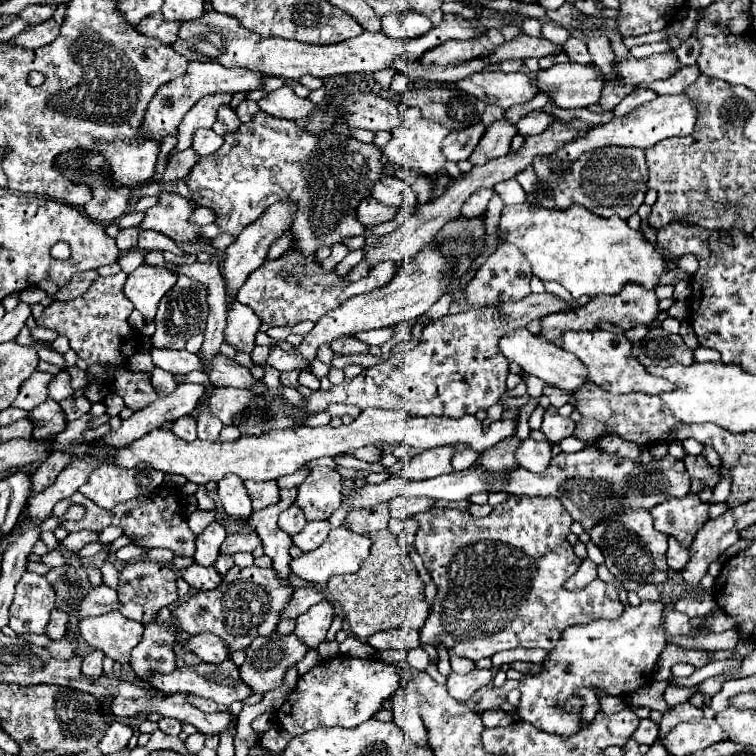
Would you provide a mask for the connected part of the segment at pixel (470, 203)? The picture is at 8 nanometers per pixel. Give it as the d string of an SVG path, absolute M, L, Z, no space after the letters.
M483 189L483 191L475 191L475 195L471 195L471 199L467 199L467 203L463 203L461 207L461 217L471 219L471 217L479 217L485 213L487 203L493 195L493 189Z

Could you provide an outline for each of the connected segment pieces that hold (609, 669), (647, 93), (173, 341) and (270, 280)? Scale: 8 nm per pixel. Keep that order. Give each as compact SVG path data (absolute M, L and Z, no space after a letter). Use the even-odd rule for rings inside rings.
M659 599L657 603L643 601L639 607L625 607L623 615L615 621L599 619L595 623L563 631L559 643L543 661L543 669L535 677L521 677L519 717L553 735L575 735L581 727L581 717L577 713L569 713L565 703L579 695L577 691L581 687L601 691L611 697L627 697L647 685L653 679L653 669L667 643L662 626L665 605L665 599Z
M637 89L637 91L629 93L629 95L613 109L613 113L615 113L615 117L627 115L627 113L633 111L635 107L639 107L639 105L643 105L645 101L651 101L651 99L655 99L655 97L657 97L657 93L651 91L651 89Z
M169 263L167 271L177 275L177 283L175 283L175 287L171 287L171 291L167 291L167 295L163 295L163 299L159 303L159 309L157 309L157 315L155 315L157 331L153 335L153 345L155 347L169 347L169 349L183 349L185 341L189 337L205 331L205 321L207 321L209 305L205 301L207 289L203 285L199 285L197 281L191 281L189 277L177 273L173 267L175 265Z
M287 251L283 253L283 257L275 261L265 261L259 269L251 273L251 277L241 287L241 295L237 293L237 301L251 307L255 315L261 317L261 321L267 323L269 327L285 327L285 325L293 327L305 319L313 321L313 319L323 317L327 311L339 307L339 303L343 303L345 299L353 295L369 293L381 287L395 275L395 267L397 267L395 261L389 261L389 263L383 261L377 267L373 267L367 273L367 277L351 285L345 285L345 277L337 277L335 271L325 273L321 265L313 259L313 255L303 257L295 251Z

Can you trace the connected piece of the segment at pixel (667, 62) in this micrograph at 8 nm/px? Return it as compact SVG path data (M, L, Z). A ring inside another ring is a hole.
M661 53L643 59L635 59L631 55L625 59L615 57L615 75L619 75L621 85L647 85L651 81L671 77L675 73L675 63L677 57L673 53Z

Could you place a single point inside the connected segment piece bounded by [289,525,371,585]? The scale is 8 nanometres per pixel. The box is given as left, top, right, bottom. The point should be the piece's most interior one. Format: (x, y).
(342, 553)

